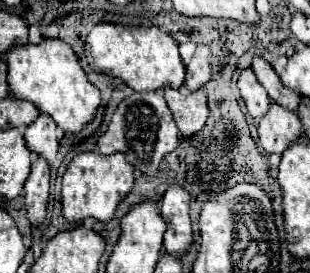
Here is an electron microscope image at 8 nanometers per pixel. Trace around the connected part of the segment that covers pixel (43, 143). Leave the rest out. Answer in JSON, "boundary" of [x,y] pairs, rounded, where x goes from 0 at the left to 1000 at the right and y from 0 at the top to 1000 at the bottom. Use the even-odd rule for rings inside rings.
{"boundary":[[[129,414],[123,436],[110,436],[77,487],[84,531],[97,553],[135,568],[155,582],[155,597],[174,597],[181,553],[187,553],[187,516],[200,502],[200,473],[168,443],[155,414]]]}

